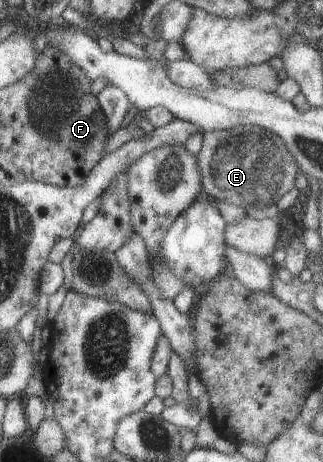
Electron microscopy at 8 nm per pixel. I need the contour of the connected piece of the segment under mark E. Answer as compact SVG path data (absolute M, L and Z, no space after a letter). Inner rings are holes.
M241 125L224 131L202 132L202 146L196 154L201 190L210 197L246 210L275 204L294 187L298 172L282 142L272 132L255 125Z

